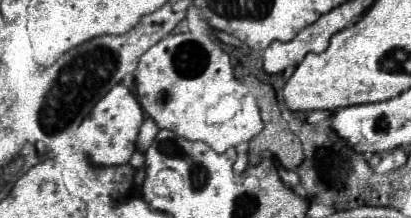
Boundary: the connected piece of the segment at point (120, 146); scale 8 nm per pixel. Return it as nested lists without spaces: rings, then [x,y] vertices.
[[[119,83],[103,99],[99,99],[99,103],[93,107],[93,111],[85,117],[83,125],[79,127],[81,149],[89,155],[93,165],[129,163],[131,155],[135,153],[135,141],[137,141],[143,119],[145,117],[143,117],[141,105],[131,95],[131,91],[123,83]]]

